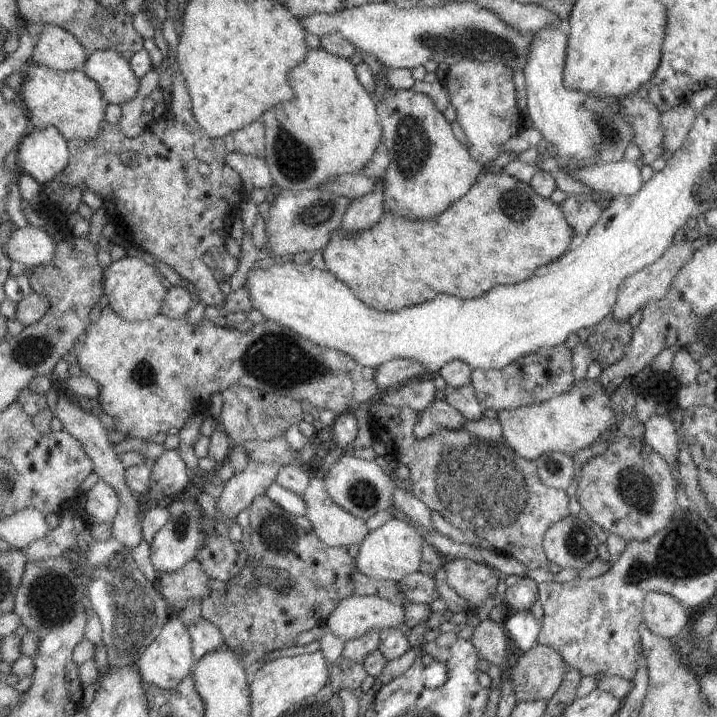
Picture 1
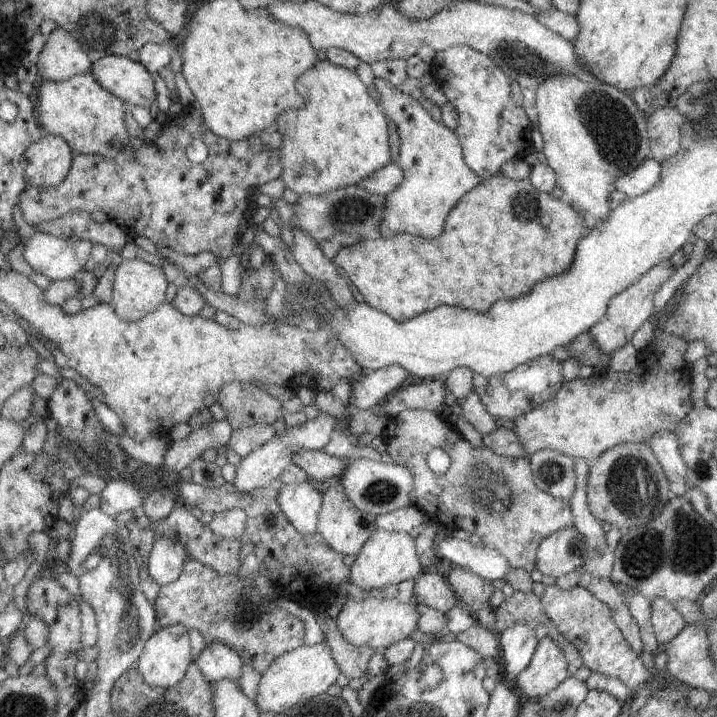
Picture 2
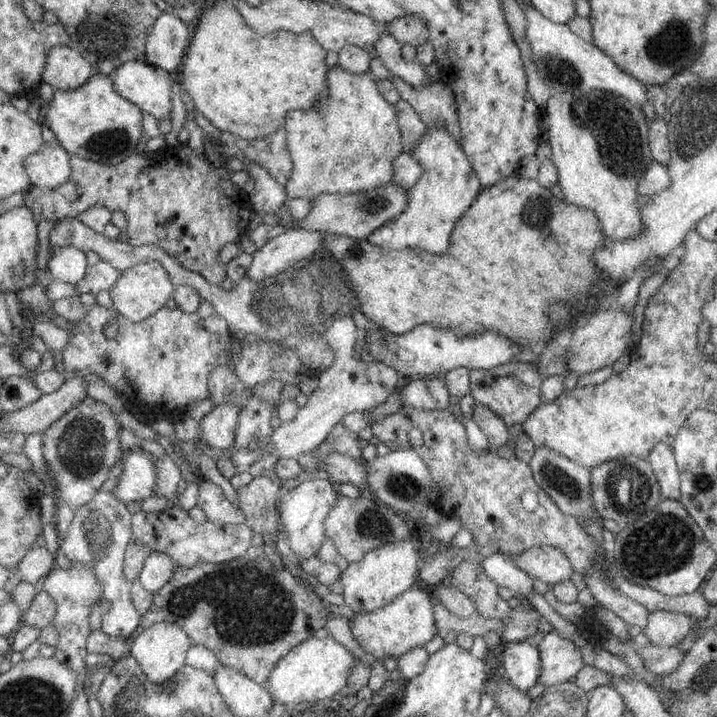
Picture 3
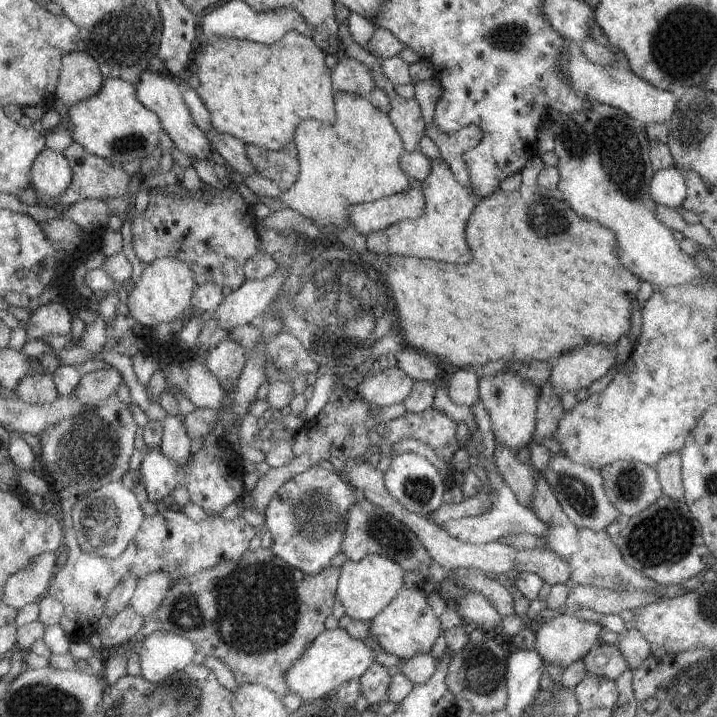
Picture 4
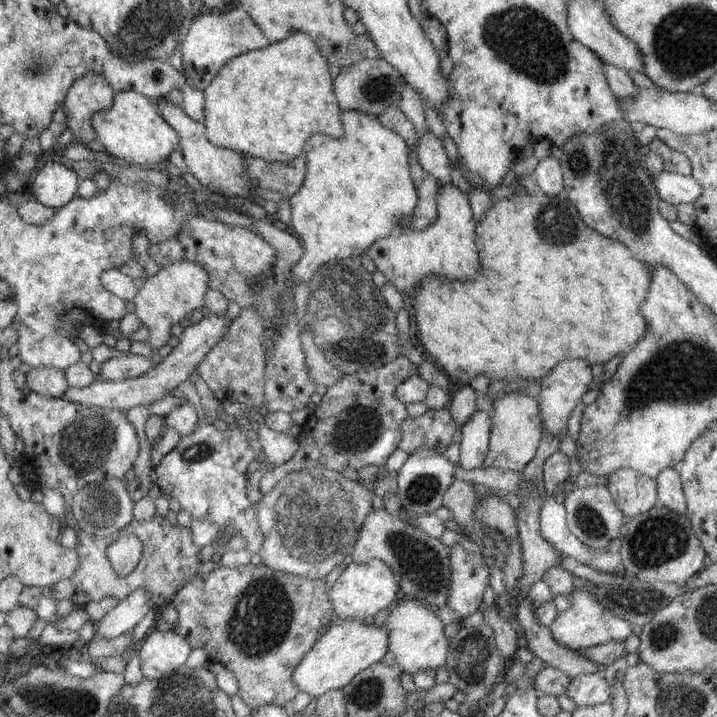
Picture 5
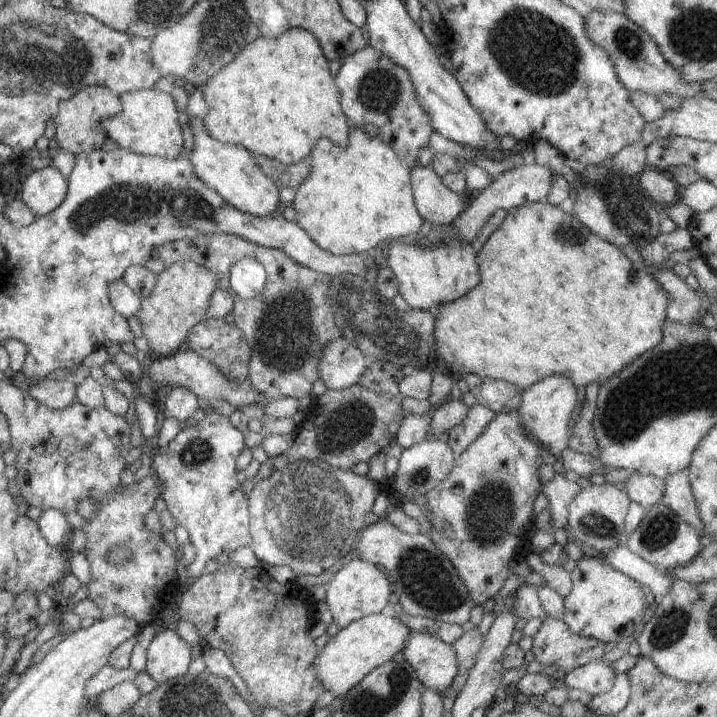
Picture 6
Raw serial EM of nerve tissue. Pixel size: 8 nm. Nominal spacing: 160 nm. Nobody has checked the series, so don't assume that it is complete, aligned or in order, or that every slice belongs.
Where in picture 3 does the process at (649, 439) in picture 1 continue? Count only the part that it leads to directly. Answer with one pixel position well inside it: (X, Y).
(662, 460)

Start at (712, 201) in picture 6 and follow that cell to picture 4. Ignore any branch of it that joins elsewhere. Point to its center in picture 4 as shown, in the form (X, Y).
(668, 185)

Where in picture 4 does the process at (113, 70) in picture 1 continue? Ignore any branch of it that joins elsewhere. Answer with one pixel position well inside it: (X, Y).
(163, 94)

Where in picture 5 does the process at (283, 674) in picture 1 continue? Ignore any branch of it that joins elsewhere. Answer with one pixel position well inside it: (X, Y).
(346, 648)

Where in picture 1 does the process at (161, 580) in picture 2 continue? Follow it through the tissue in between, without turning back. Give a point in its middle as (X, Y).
(175, 545)

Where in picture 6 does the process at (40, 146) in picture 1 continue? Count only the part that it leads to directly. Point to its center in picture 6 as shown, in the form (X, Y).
(43, 191)

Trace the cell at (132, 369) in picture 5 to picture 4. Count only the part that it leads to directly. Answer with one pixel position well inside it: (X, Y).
(95, 387)

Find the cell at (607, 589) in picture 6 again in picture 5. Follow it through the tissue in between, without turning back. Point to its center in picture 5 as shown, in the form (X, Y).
(586, 623)

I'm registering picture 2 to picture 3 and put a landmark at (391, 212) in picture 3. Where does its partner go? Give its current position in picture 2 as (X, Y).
(395, 213)

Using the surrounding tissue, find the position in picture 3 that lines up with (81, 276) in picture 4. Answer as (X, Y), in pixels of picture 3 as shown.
(78, 277)

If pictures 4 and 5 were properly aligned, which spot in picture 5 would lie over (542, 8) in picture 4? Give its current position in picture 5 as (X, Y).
(544, 4)

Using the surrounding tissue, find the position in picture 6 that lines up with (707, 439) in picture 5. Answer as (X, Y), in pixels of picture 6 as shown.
(709, 437)

